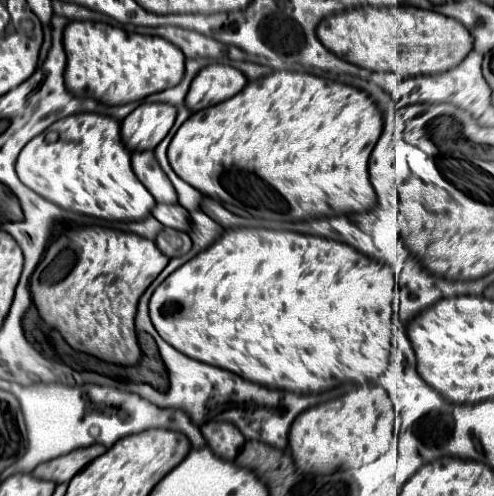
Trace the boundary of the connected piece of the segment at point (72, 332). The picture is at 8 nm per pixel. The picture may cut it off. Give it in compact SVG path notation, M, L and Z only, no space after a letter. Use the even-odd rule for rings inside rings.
M102 226L72 228L44 252L30 278L30 292L40 318L56 328L74 350L110 364L134 366L140 360L134 330L136 304L166 264L168 258L156 250L156 244L138 234Z

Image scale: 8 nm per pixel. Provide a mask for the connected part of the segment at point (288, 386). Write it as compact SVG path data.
M232 228L226 230L212 246L196 254L184 266L174 270L152 294L150 298L150 318L156 332L178 352L212 364L216 368L224 368L228 372L238 374L244 380L262 384L266 388L286 390L294 394L320 393L318 384L326 382L326 372L340 382L366 384L374 382L388 368L388 346L390 346L390 326L392 326L392 290L396 286L396 274L388 264L380 264L362 252L350 248L348 244L326 240L320 236L306 236L286 230L256 230L256 228Z

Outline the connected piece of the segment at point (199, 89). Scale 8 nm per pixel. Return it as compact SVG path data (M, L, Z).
M210 64L192 80L186 94L186 106L190 112L204 110L238 94L246 82L248 80L240 70L226 64Z

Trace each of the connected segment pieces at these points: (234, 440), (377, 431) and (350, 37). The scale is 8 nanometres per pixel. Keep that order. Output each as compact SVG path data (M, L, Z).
M210 422L210 426L200 426L208 448L224 460L234 460L242 450L246 438L228 422Z
M358 386L356 390L336 400L314 406L312 410L304 410L304 414L300 414L296 422L292 422L290 452L296 462L296 468L302 474L332 474L340 466L344 468L374 462L376 458L388 452L392 436L394 436L394 406L390 394L384 394L382 386Z
M414 6L350 8L318 24L320 42L338 58L372 72L392 72L398 78L438 74L458 66L474 46L472 34L458 20Z

